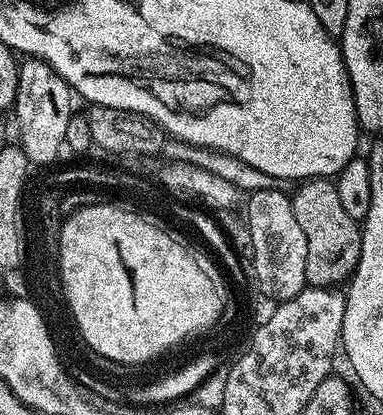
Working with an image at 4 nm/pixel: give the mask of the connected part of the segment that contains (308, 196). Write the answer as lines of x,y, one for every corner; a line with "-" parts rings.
311,177
295,189
298,190
293,190
290,199
292,212
304,230
304,239
308,239
308,263
304,266
307,286
341,286
353,274
360,259
362,231
359,222
354,221
348,211
344,211
333,180

